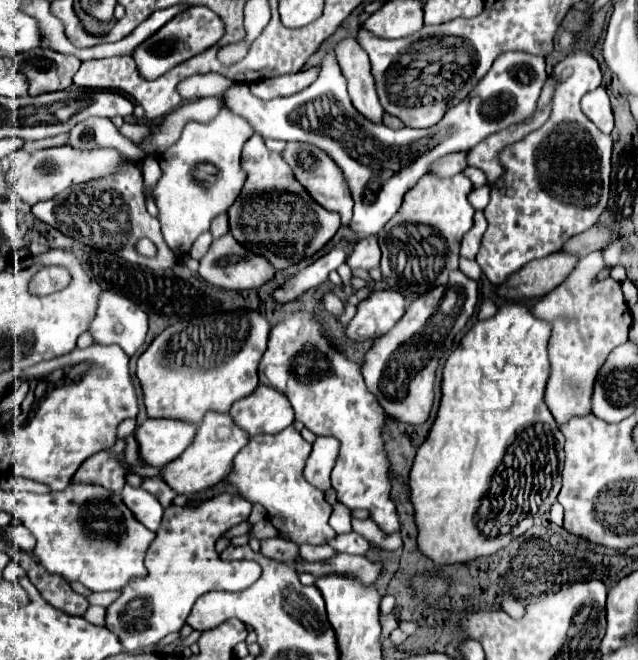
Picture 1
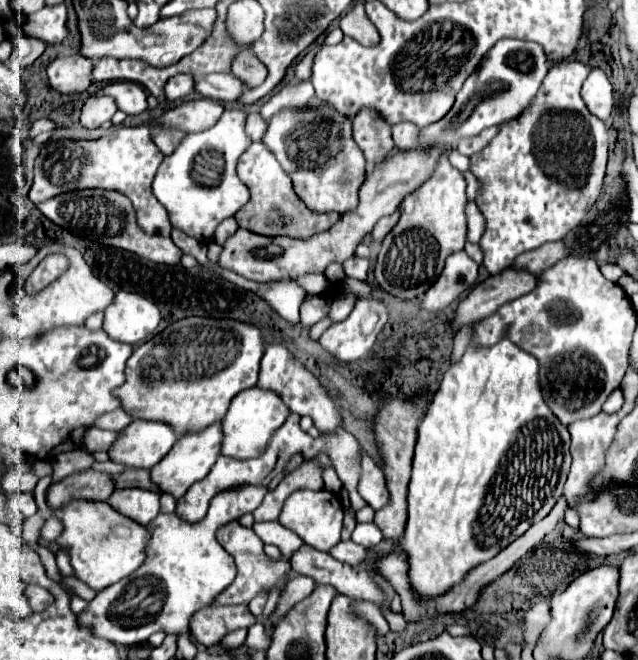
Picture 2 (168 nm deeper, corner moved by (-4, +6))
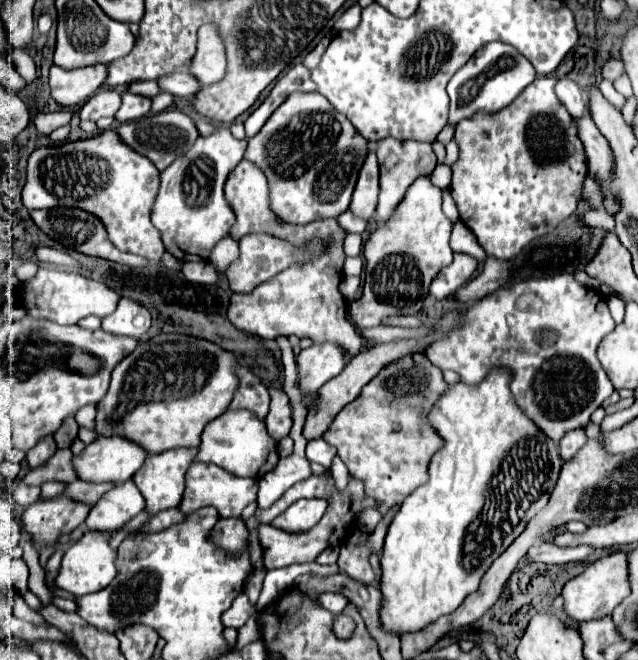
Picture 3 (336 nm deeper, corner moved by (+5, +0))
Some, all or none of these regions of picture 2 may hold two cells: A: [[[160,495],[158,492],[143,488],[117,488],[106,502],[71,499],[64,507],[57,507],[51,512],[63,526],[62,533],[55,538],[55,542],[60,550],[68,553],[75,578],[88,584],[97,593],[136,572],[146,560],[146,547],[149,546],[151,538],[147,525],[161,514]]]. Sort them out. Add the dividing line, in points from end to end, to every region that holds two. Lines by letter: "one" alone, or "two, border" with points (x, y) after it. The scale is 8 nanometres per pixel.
A: two, border (108, 501), (115, 509), (146, 526)

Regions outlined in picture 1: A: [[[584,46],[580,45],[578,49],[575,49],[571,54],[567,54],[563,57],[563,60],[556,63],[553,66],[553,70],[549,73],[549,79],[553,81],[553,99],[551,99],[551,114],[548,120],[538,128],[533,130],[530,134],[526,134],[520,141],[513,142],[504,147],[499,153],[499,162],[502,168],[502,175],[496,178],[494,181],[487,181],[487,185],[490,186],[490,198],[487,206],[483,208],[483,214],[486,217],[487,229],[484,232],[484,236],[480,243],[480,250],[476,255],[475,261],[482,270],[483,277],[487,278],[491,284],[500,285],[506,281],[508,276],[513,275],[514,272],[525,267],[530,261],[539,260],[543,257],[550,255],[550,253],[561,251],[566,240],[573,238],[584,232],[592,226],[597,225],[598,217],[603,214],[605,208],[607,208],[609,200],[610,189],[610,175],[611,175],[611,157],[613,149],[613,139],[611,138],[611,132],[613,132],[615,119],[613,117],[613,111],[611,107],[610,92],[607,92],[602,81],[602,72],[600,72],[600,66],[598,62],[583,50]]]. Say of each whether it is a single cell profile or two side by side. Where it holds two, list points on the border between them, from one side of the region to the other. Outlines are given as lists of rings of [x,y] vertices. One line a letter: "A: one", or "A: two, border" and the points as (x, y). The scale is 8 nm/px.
A: two, border (603, 84), (589, 90), (580, 99), (580, 106), (581, 111), (600, 130), (610, 135)

